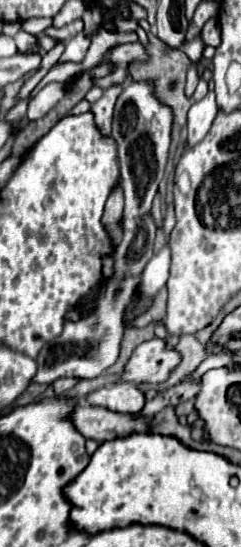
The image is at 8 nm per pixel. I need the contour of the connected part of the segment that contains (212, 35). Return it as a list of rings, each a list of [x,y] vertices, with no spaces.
[[[211,18],[203,26],[200,37],[205,45],[217,48],[221,43],[221,29],[217,18]]]

